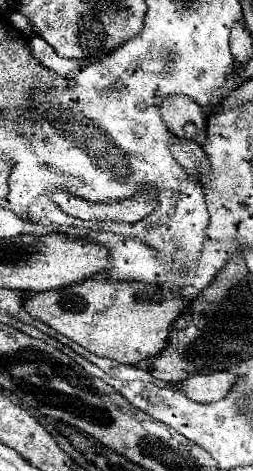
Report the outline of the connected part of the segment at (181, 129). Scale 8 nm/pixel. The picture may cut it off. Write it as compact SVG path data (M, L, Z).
M169 97L167 103L161 105L161 117L175 135L193 139L197 139L197 135L203 133L207 119L205 111L189 97Z

